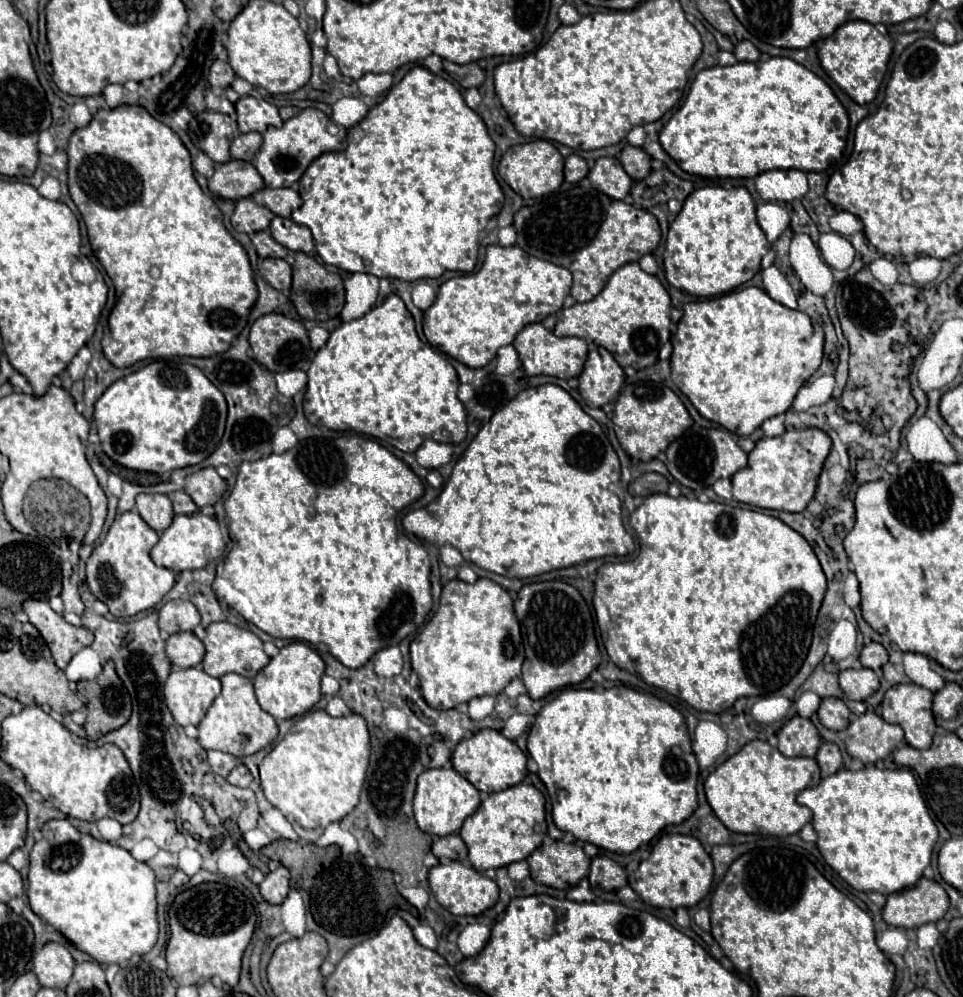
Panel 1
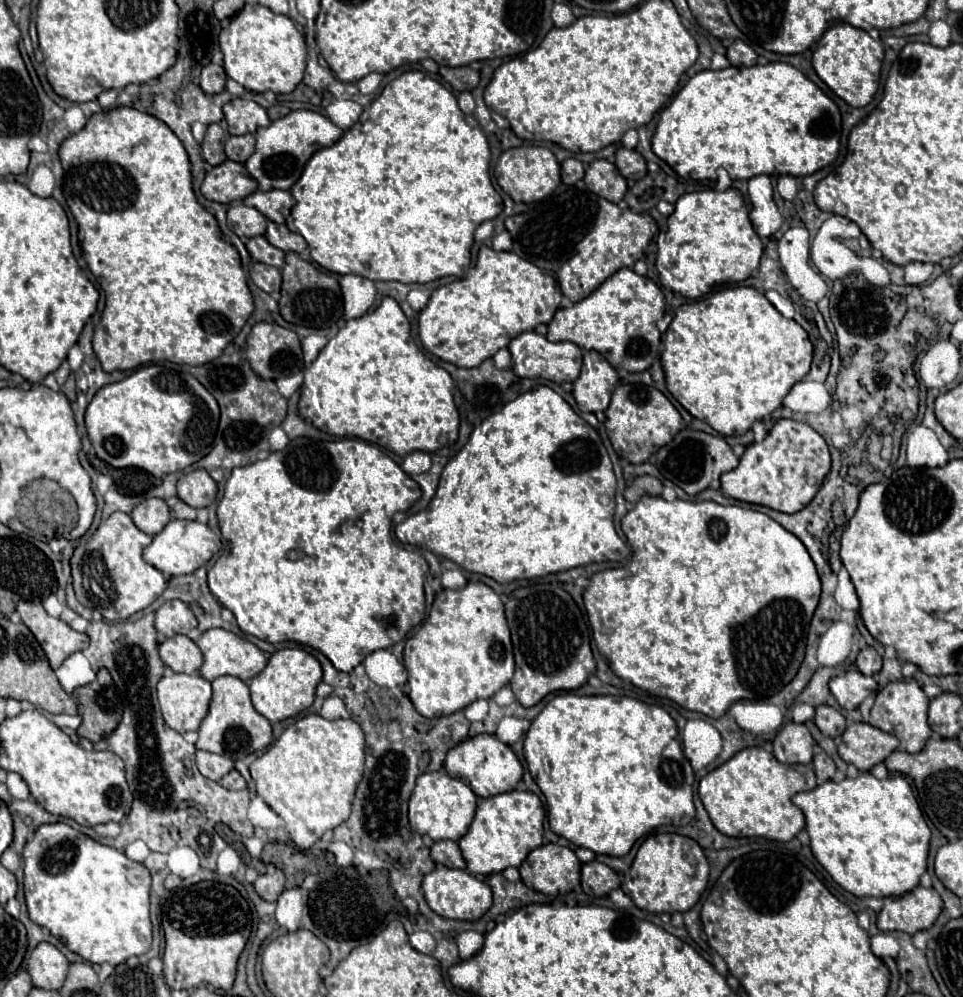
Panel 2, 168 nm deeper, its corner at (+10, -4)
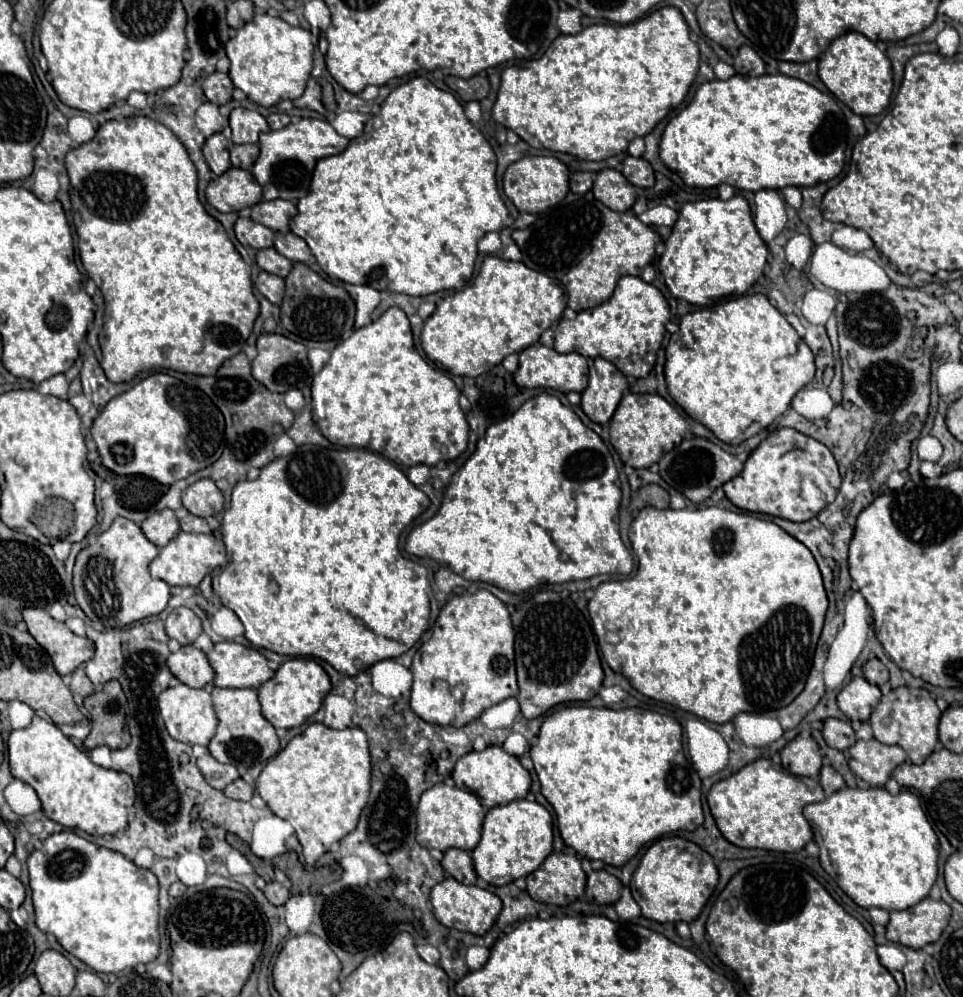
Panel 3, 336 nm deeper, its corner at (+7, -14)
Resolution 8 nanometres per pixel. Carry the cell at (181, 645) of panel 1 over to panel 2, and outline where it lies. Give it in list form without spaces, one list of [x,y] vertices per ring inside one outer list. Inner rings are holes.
[[[174,635],[160,643],[160,659],[176,673],[196,673],[204,661],[198,645],[186,635]]]

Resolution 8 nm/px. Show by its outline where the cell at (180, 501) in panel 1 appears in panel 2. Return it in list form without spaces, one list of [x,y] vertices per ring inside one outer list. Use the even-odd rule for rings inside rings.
[[[178,497],[168,499],[168,505],[170,505],[170,513],[172,513],[174,519],[196,519],[196,509],[186,505]]]

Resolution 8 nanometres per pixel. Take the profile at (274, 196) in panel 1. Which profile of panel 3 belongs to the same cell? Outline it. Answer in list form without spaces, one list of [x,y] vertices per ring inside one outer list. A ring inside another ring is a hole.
[[[285,199],[259,201],[251,207],[251,219],[269,227],[275,233],[287,233],[291,219],[297,215],[297,207]]]

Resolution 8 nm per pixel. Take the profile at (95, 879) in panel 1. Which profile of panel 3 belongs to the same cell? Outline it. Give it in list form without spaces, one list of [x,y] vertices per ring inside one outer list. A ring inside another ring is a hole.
[[[71,831],[49,835],[43,841],[43,849],[29,855],[27,867],[37,927],[43,933],[55,935],[65,951],[87,963],[93,971],[119,973],[125,967],[149,963],[159,955],[159,885],[157,877],[149,869],[141,869],[121,853],[97,847]]]

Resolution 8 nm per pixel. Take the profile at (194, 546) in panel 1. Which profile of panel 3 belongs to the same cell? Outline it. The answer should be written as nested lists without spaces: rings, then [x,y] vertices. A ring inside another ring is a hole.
[[[181,531],[177,537],[173,537],[161,551],[159,555],[151,561],[149,571],[153,577],[167,581],[169,585],[191,585],[197,587],[201,579],[211,573],[213,569],[221,567],[227,563],[227,555],[219,551],[215,539],[211,535],[201,535],[201,533],[185,533]]]

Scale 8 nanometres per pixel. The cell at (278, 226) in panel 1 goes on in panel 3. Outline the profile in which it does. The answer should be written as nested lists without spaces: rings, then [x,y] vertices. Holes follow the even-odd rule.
[[[291,231],[275,237],[275,249],[277,249],[283,257],[287,257],[287,259],[291,259],[291,261],[301,261],[301,263],[305,263],[305,261],[311,257],[311,249],[307,247],[307,243],[305,243],[301,237],[293,235]]]

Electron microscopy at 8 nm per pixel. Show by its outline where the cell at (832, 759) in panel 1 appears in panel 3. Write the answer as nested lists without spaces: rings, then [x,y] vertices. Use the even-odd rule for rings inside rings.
[[[825,765],[825,767],[821,769],[819,783],[821,783],[821,787],[823,787],[823,791],[825,791],[825,795],[827,795],[827,797],[829,797],[831,793],[839,791],[839,789],[845,785],[843,777],[841,777],[841,775],[831,767],[831,765]]]

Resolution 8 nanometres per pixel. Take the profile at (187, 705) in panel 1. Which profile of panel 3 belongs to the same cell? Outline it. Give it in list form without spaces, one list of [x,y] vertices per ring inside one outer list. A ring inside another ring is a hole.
[[[173,682],[159,695],[157,701],[159,701],[161,717],[163,717],[167,731],[173,739],[177,739],[181,743],[189,743],[189,745],[195,745],[195,743],[207,745],[211,741],[211,737],[215,735],[217,717],[213,711],[211,693],[207,689],[193,689],[193,687],[187,687],[181,682]]]

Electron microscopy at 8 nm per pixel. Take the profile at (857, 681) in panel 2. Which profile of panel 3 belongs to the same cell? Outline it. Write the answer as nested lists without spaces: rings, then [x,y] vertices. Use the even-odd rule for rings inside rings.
[[[855,677],[837,695],[839,709],[851,721],[867,721],[869,715],[873,713],[873,709],[877,707],[879,699],[881,699],[879,687],[867,683],[867,679],[863,679],[863,677]]]

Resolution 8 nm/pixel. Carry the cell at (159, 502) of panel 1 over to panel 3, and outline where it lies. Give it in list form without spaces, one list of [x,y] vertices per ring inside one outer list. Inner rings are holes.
[[[171,509],[151,513],[139,527],[143,535],[159,549],[165,547],[165,543],[169,543],[179,533],[179,521]]]

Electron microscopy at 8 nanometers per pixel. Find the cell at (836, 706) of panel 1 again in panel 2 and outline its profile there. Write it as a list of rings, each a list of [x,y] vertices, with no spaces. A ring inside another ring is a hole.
[[[820,705],[820,707],[816,707],[814,723],[816,723],[816,727],[818,727],[824,735],[828,735],[828,737],[838,737],[838,735],[842,735],[844,729],[846,729],[846,719],[844,719],[844,715],[842,715],[838,709],[830,707],[830,705]]]

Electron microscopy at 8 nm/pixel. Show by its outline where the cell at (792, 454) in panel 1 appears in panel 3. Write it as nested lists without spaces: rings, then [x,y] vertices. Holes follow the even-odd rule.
[[[777,429],[775,433],[771,433],[745,461],[745,469],[731,481],[727,481],[723,485],[723,491],[727,495],[727,499],[745,511],[753,511],[753,513],[765,513],[765,515],[775,515],[787,521],[809,521],[813,519],[825,505],[833,503],[837,491],[841,485],[841,475],[837,469],[837,463],[831,455],[831,451],[819,443],[817,439],[811,439],[795,429]]]

